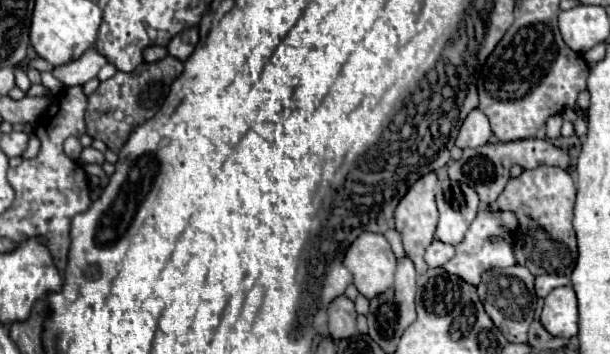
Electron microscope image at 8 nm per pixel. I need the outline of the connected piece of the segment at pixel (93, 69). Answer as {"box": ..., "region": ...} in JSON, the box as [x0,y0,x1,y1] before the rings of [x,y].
{"box":[53,48,107,86],"region":[[[89,48],[81,58],[71,60],[69,66],[57,66],[53,76],[59,78],[65,86],[83,86],[97,76],[103,64],[107,64],[107,58],[97,48]]]}

